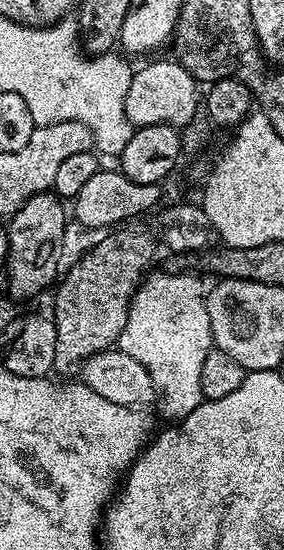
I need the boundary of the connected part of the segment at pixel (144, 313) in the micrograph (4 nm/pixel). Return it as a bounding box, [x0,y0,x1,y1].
[116,271,215,423]

